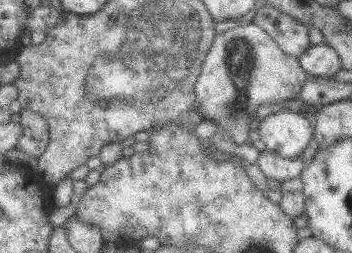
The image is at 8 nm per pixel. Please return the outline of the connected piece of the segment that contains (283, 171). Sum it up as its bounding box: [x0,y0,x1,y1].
[254,149,304,182]

